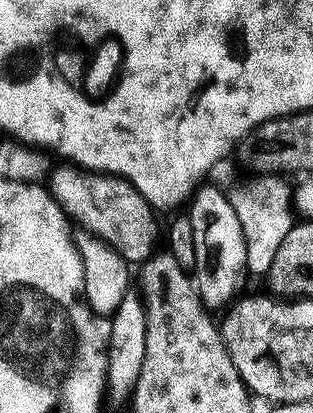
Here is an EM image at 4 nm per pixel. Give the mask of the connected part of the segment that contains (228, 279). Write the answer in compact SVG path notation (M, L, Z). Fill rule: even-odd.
M204 184L193 192L188 205L190 208L187 208L195 246L195 264L191 272L195 277L197 294L206 309L224 309L238 295L237 287L241 284L241 275L246 275L247 272L246 232L236 217L232 199L226 194L224 196L215 185Z

